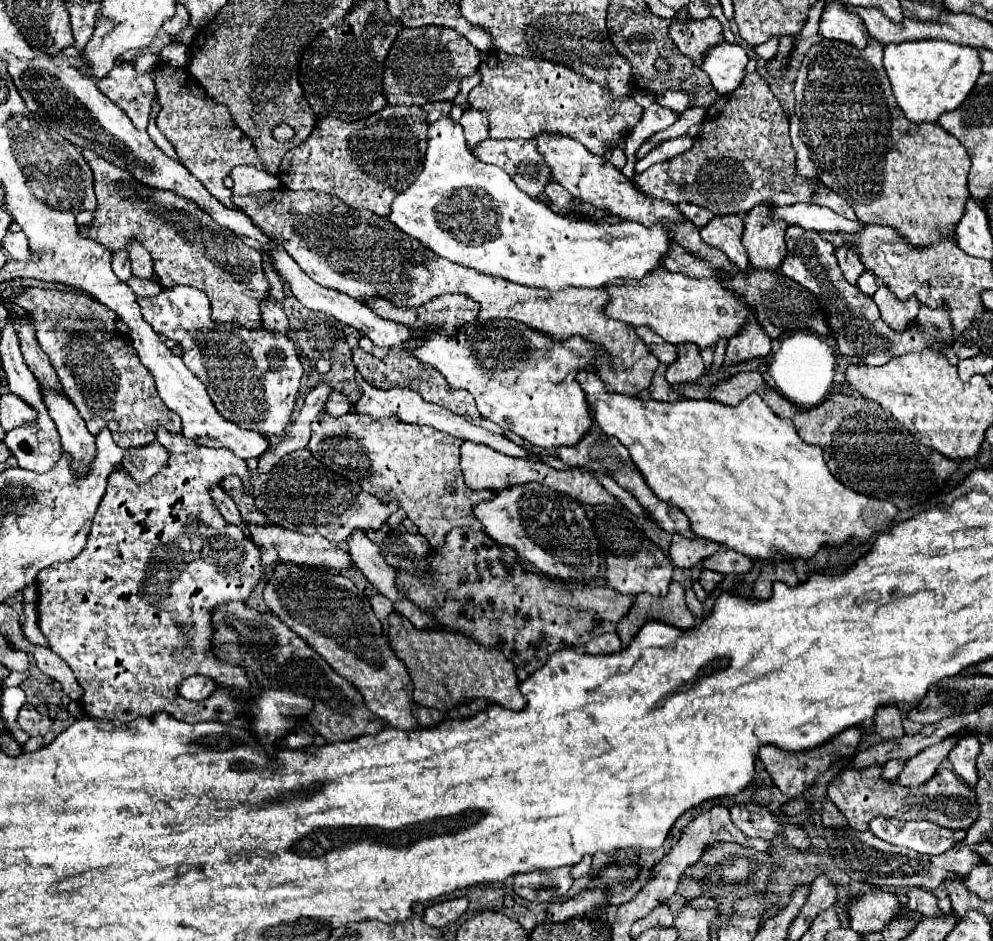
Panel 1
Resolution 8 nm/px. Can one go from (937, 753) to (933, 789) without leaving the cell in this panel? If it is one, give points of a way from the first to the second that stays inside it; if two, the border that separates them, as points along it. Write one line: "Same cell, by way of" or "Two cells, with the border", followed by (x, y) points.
Two cells, with the border (896, 781), (903, 787), (924, 785), (943, 766)

